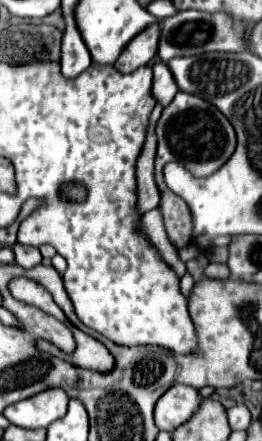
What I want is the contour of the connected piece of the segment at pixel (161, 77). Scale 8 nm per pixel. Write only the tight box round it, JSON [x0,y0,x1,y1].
[152,62,178,106]

